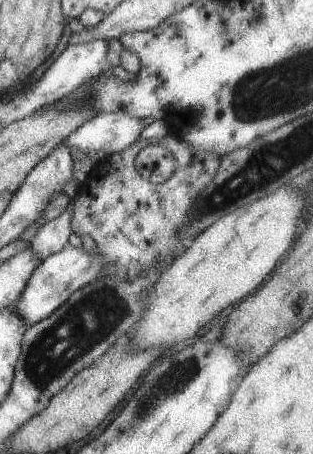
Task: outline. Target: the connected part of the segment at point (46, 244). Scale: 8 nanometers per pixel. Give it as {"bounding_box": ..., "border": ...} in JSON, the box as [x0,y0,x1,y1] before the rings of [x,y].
{"bounding_box":[29,202,73,260],"border":[[[72,202],[65,207],[61,215],[42,224],[37,233],[31,237],[29,247],[39,259],[43,260],[47,255],[61,251],[68,244],[68,237],[72,233],[71,213],[73,213]]]}

